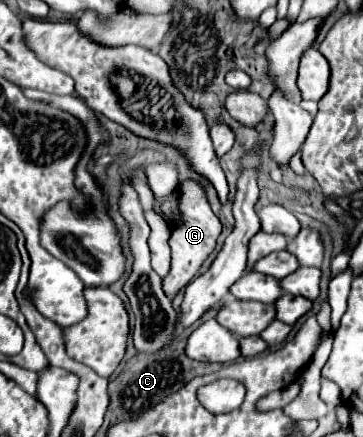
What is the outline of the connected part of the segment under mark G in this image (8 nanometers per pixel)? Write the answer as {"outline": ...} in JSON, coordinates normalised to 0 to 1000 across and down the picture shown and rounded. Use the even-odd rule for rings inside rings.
{"outline":[[[521,410],[499,419],[493,437],[493,455],[488,455],[488,483],[493,483],[493,506],[471,510],[471,620],[460,625],[460,634],[449,638],[449,666],[466,684],[477,684],[493,661],[504,661],[548,620],[548,611],[559,606],[559,597],[581,584],[581,574],[592,570],[598,542],[609,533],[609,510],[598,501],[598,492],[581,483],[581,469],[570,460],[570,442],[559,437],[559,428]]]}

